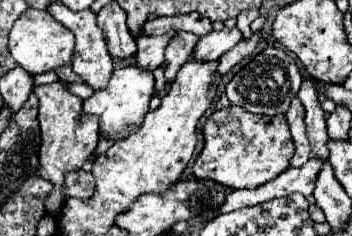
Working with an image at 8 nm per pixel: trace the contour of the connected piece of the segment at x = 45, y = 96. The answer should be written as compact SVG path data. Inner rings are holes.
M57 80L53 84L45 84L45 86L35 86L33 94L39 98L39 124L41 124L41 148L39 148L39 176L43 176L45 180L53 182L53 192L47 196L47 212L49 214L57 214L63 208L63 194L59 190L59 186L63 184L63 174L77 170L83 166L83 162L93 154L93 150L97 148L97 140L99 140L99 116L91 116L91 114L83 114L83 100L73 96L69 92L69 84L63 80Z

